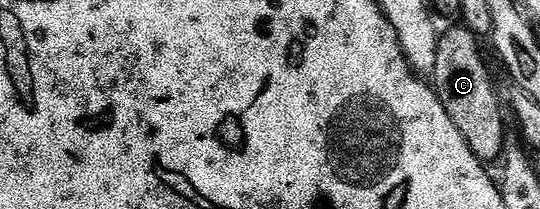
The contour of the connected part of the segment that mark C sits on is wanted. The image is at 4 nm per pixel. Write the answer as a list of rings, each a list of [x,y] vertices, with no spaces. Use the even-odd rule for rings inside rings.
[[[457,23],[454,29],[449,29],[437,38],[437,55],[435,67],[431,74],[431,84],[437,90],[439,99],[451,115],[451,123],[459,127],[459,135],[467,139],[467,147],[483,163],[489,161],[500,162],[505,152],[505,117],[501,114],[503,97],[497,94],[497,85],[489,74],[489,65],[481,54],[482,42],[465,28],[464,24]]]

